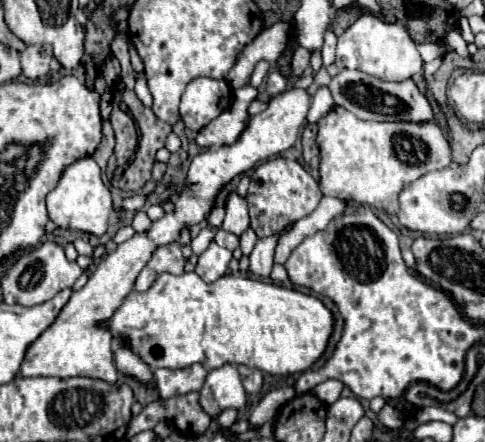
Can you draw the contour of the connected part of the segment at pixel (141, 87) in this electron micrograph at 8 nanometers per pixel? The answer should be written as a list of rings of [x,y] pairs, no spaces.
[[[138,74],[138,78],[136,78],[136,94],[138,94],[138,98],[140,98],[146,106],[152,104],[152,96],[150,96],[150,92],[148,92],[148,86],[146,86],[146,80],[144,80],[144,74]]]

